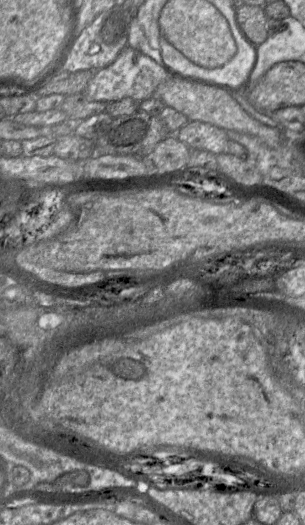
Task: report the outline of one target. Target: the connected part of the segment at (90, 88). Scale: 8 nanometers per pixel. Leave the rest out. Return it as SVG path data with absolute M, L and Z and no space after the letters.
M129 47L119 53L117 58L105 68L95 70L84 92L88 100L111 103L123 98L137 102L151 98L159 84L169 78L175 79L161 61Z

